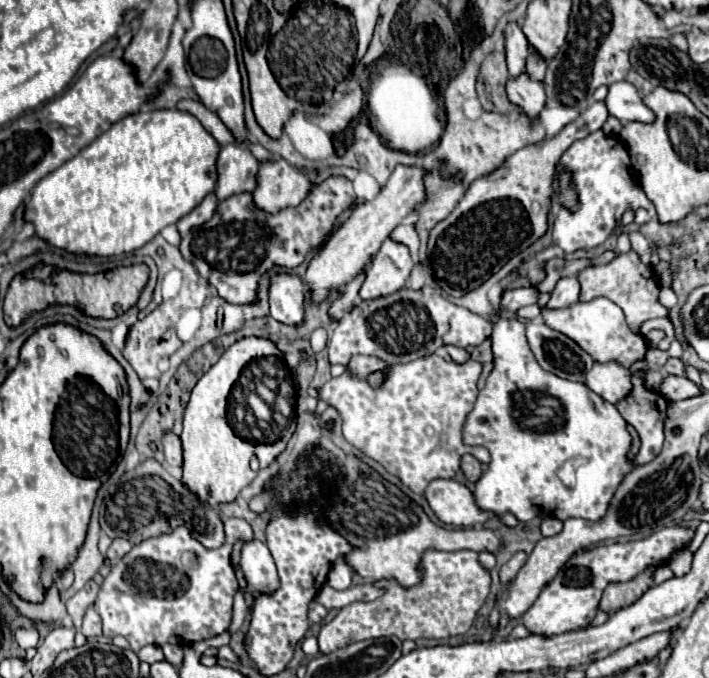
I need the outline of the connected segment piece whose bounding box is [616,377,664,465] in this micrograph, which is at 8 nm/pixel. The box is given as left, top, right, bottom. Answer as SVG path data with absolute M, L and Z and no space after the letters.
M632 377L632 391L626 399L616 403L620 415L634 425L638 431L642 445L636 455L636 465L650 463L658 453L662 451L662 441L664 441L664 425L662 417L658 417L658 405L654 403L654 393L644 389L644 381L640 377Z

